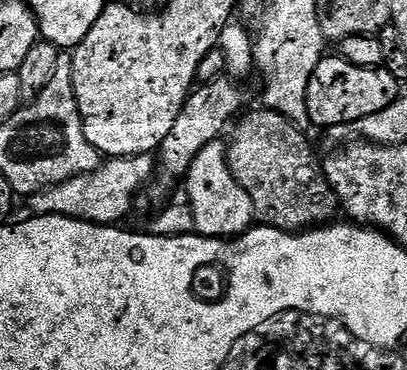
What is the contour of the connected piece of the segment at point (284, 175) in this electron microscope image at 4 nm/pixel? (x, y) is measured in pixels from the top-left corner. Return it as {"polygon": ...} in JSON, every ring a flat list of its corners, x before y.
{"polygon":[[276,115,238,116,227,141,227,161,237,183,253,203,254,220,296,236,310,233,325,217,327,182,322,162,317,161,306,132,300,132,290,120]]}

